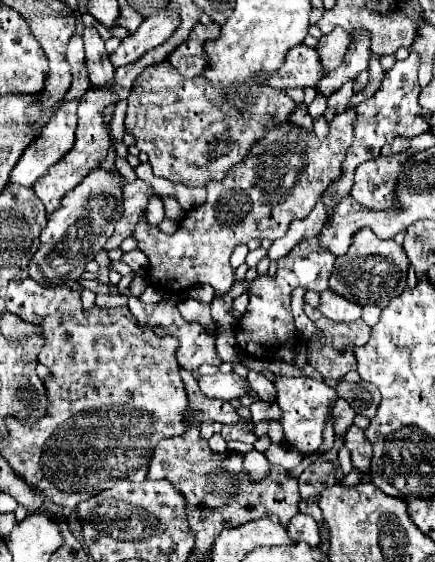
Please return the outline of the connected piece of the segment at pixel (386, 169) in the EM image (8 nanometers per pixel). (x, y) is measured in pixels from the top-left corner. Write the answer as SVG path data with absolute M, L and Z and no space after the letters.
M405 150L391 156L379 156L361 164L355 172L355 184L351 188L351 196L365 204L365 208L373 210L397 210L401 208L395 200L395 186L401 174L401 168L415 154Z

